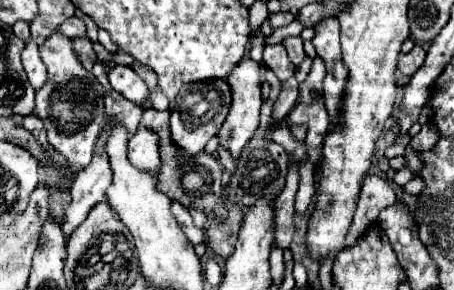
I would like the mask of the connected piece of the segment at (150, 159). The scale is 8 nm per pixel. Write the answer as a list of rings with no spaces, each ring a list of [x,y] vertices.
[[[140,126],[128,142],[128,158],[136,168],[158,170],[160,168],[160,138],[156,138],[156,130],[148,130],[146,126]]]

